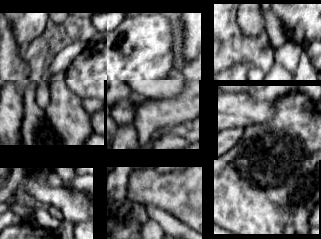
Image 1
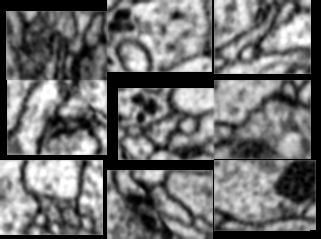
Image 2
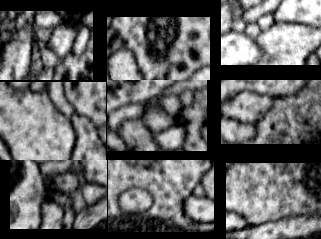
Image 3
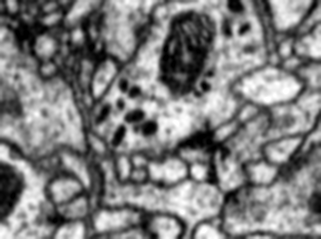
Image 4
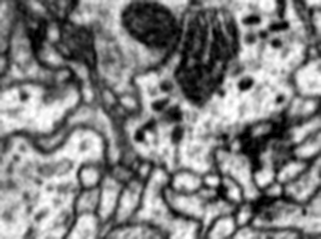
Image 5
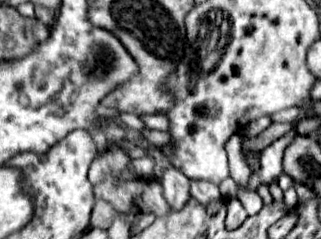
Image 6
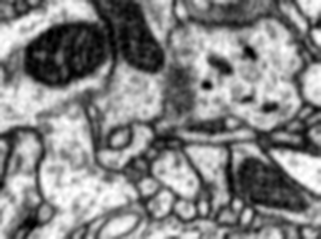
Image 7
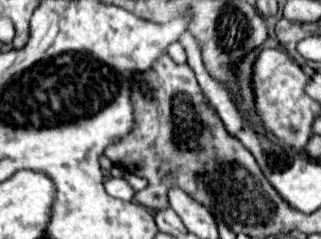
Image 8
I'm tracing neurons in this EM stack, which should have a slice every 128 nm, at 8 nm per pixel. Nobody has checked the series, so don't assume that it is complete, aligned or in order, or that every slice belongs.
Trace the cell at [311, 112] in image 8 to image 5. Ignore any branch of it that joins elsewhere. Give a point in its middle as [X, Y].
[207, 96]

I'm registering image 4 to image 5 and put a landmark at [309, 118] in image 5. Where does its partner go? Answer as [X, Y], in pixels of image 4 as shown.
[294, 119]

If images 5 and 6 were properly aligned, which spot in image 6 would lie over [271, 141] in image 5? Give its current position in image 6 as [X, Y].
[276, 125]

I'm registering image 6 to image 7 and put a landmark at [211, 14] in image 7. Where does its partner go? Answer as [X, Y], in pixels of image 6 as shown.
[235, 7]

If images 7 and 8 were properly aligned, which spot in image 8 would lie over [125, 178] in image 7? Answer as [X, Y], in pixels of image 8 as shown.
[132, 205]

